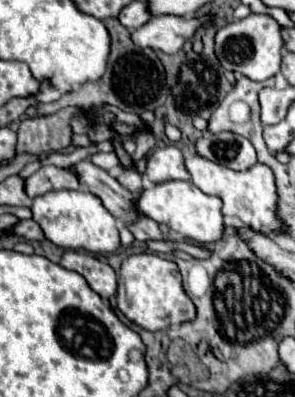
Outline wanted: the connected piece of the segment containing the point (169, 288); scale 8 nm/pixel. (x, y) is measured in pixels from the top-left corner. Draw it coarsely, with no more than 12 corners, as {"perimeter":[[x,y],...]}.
{"perimeter":[[133,254],[117,308],[145,330],[195,318],[175,262]]}

